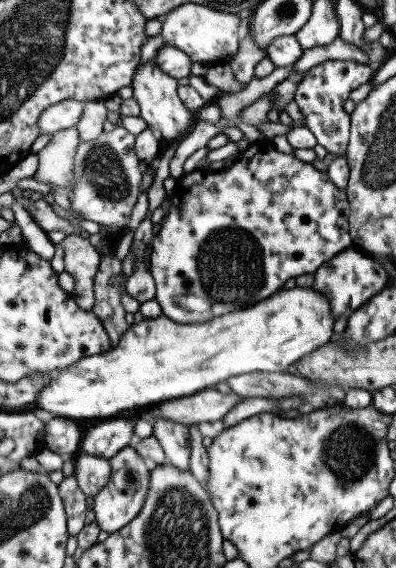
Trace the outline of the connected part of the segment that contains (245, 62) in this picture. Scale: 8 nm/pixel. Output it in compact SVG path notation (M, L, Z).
M248 33L239 39L237 51L228 61L234 79L244 85L247 84L253 78L254 67L261 59L267 60L266 50L261 50L255 44L251 34Z

